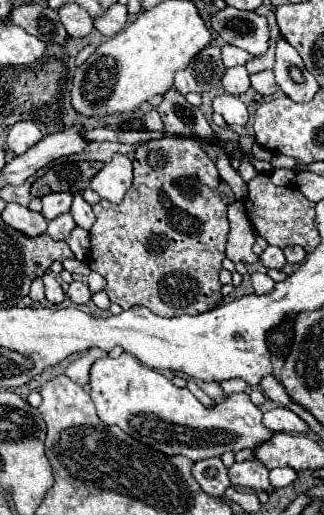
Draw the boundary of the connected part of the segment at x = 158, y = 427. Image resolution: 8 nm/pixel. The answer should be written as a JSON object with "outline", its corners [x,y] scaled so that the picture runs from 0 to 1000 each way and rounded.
{"outline":[[[401,685],[358,697],[302,697],[278,717],[278,751],[302,810],[327,825],[364,825],[432,860],[512,883],[568,883],[599,899],[679,887],[698,876],[784,872],[840,849],[840,837],[809,825],[809,798],[772,779],[765,763],[704,767],[667,783],[667,794],[636,794],[580,755],[543,751]]]}

